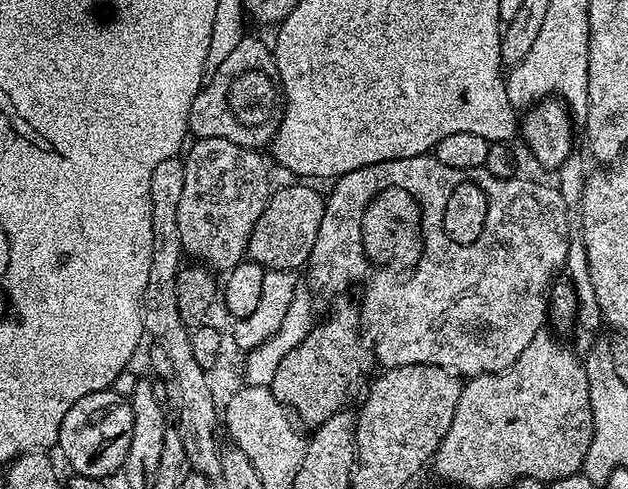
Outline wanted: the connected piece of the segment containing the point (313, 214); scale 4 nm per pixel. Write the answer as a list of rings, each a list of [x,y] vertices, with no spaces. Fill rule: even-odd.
[[[291,181],[288,187],[272,190],[271,199],[265,205],[253,233],[249,237],[246,258],[260,263],[267,271],[294,271],[306,268],[307,259],[313,253],[313,241],[317,241],[317,229],[321,229],[324,196],[314,191],[314,186],[303,181]]]

